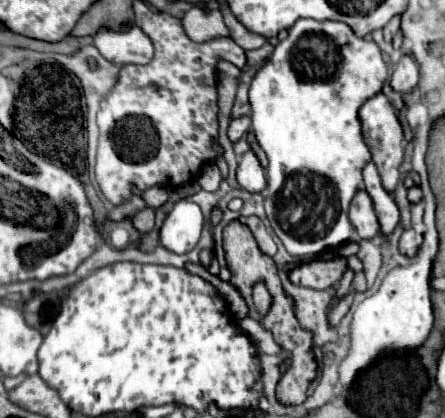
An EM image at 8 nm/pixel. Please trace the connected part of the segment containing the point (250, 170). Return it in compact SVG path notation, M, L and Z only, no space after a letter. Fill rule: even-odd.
M248 151L242 155L236 177L238 177L240 187L250 193L260 193L262 189L266 189L266 175L264 175L264 169L262 169L258 157L254 155L254 151Z

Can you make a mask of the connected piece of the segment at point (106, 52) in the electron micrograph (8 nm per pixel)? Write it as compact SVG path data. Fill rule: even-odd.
M136 25L126 31L114 31L108 27L100 27L100 31L96 31L94 35L94 45L98 47L104 59L116 65L124 65L124 63L146 65L154 55L152 41Z

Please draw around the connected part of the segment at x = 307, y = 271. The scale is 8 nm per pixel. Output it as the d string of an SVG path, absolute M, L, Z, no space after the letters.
M336 257L332 261L308 261L290 271L289 280L297 286L322 291L326 287L338 285L346 269L348 265L344 257Z

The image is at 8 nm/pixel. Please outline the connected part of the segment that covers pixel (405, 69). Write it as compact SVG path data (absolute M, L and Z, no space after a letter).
M402 55L400 63L396 65L390 85L394 91L402 91L402 93L410 93L416 85L418 85L420 73L418 73L418 63L412 55Z

